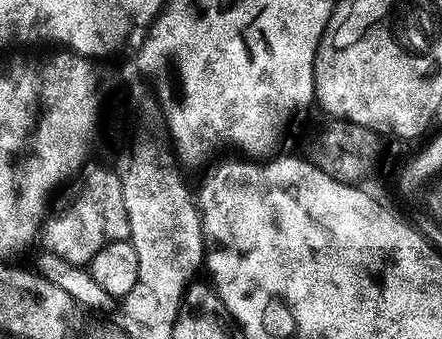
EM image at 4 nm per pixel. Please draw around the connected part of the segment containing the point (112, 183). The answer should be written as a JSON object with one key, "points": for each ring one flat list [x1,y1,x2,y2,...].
{"points":[[112,167,89,168,82,171,81,185,73,196,73,201,62,212,46,215,39,233,40,243,44,251,58,255,66,262,85,266,95,254,99,254,102,246,109,243,109,223,112,220,127,221,127,206,123,204,123,186]]}

